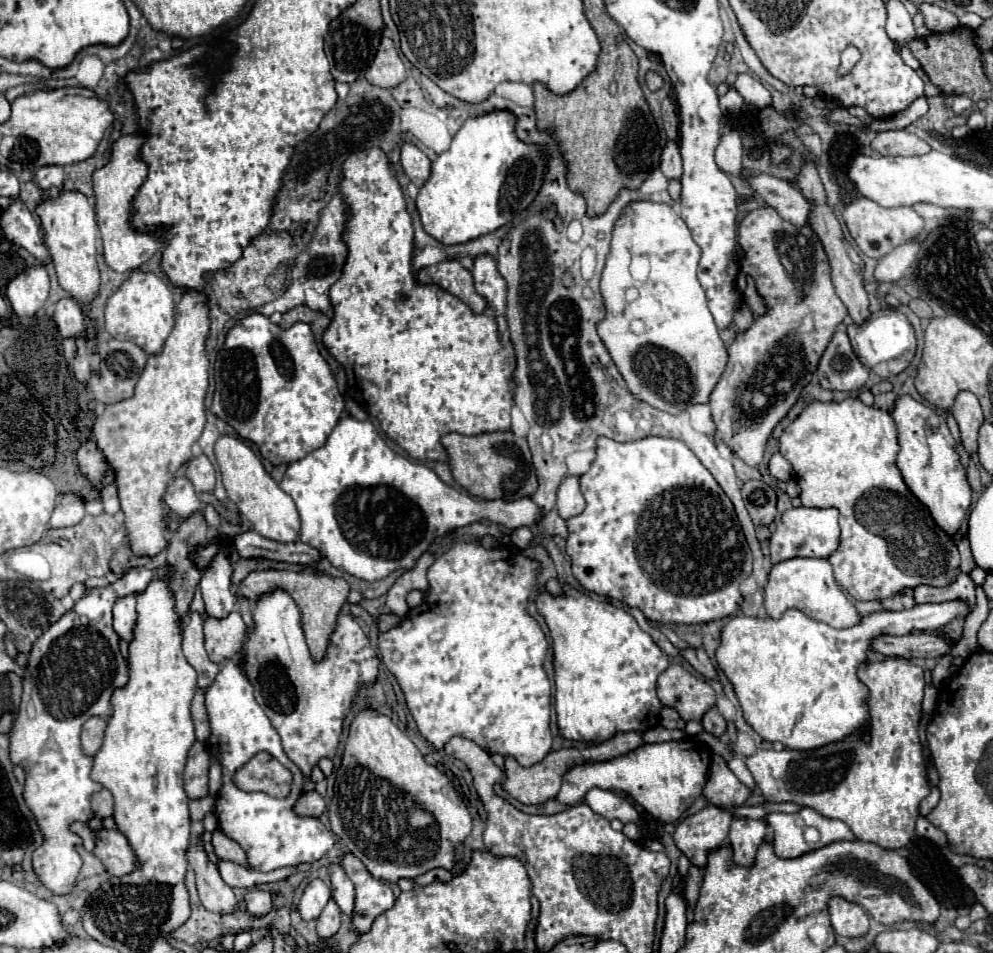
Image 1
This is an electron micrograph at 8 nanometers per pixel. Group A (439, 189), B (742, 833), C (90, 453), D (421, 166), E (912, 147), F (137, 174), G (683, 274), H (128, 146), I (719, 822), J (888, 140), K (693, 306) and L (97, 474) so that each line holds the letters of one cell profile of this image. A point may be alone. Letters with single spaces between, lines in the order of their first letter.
A
B
C L
D
E J
F H
G K
I

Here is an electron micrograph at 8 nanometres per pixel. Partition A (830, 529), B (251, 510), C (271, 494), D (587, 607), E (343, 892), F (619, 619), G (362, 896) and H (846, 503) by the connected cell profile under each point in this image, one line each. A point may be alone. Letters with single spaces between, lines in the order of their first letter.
A
B C
D F
E
G
H

